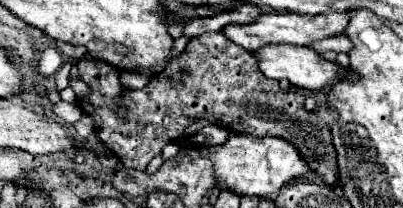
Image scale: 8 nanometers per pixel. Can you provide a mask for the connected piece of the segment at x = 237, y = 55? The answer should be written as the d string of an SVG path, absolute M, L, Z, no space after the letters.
M221 32L189 38L185 52L173 58L161 76L153 76L143 90L123 88L119 70L103 60L79 60L77 68L91 94L75 102L83 114L93 118L93 130L99 140L111 148L125 168L145 170L169 142L189 140L203 126L215 124L237 134L289 140L301 152L309 170L317 172L331 188L339 186L331 128L305 110L303 94L283 92L279 82L261 76L255 56L227 40Z

